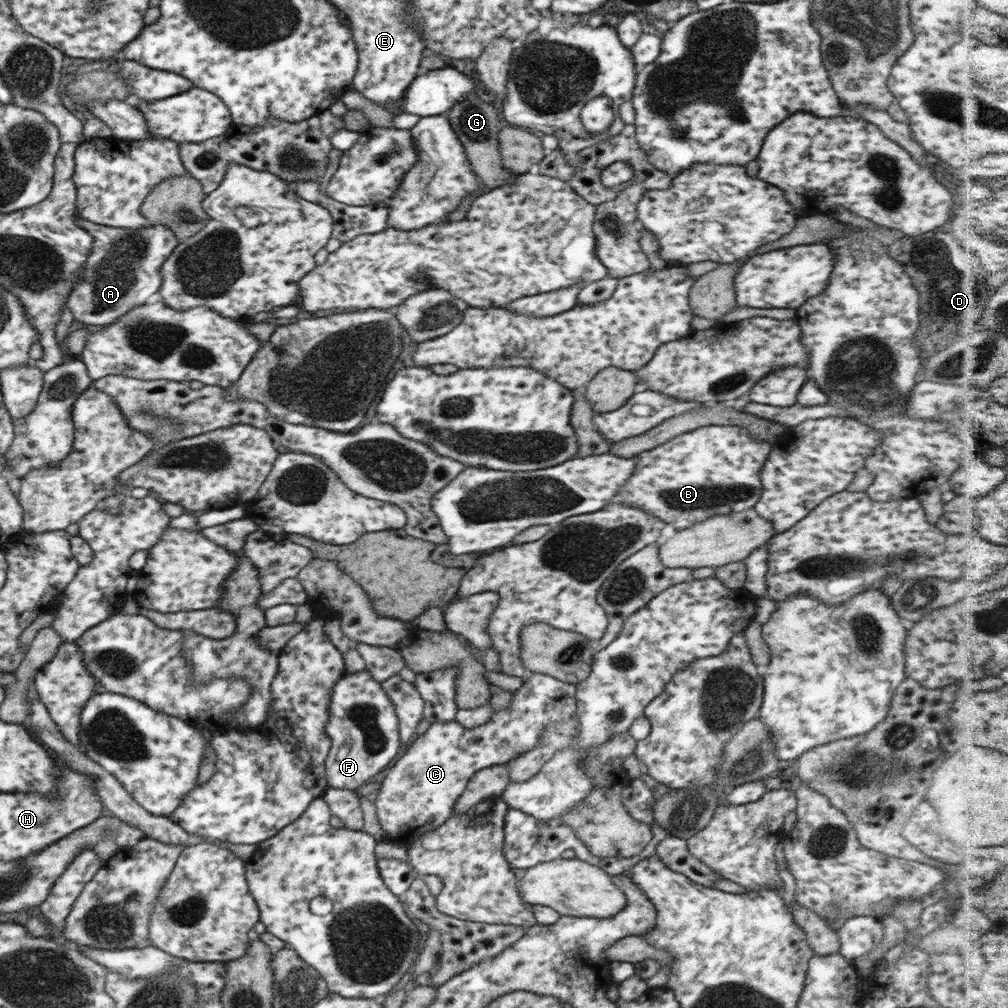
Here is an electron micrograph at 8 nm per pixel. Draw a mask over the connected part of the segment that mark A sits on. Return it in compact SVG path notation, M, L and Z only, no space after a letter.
M75 214L75 224L84 228L92 238L92 245L80 277L67 296L65 306L73 320L85 326L105 326L116 321L159 289L162 278L159 269L179 244L173 232L162 225L147 226L143 230L123 230L87 222Z

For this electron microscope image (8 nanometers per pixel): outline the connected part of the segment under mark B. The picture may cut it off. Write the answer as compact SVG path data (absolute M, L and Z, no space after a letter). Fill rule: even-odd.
M709 425L705 427L699 427L689 432L680 434L680 436L671 438L665 443L662 443L651 450L646 450L640 452L638 455L633 456L635 459L634 469L632 473L628 476L628 480L616 490L617 496L621 496L621 500L617 500L619 504L626 504L627 506L632 506L633 508L638 508L659 520L662 520L665 524L670 524L671 528L674 530L681 530L687 526L693 526L694 523L703 522L706 518L710 516L717 516L718 514L727 514L728 512L741 512L742 510L747 510L752 508L752 506L757 502L757 499L761 494L761 483L760 483L760 470L767 458L768 452L771 450L772 443L761 442L761 440L755 440L748 436L743 427L735 426L717 426Z

